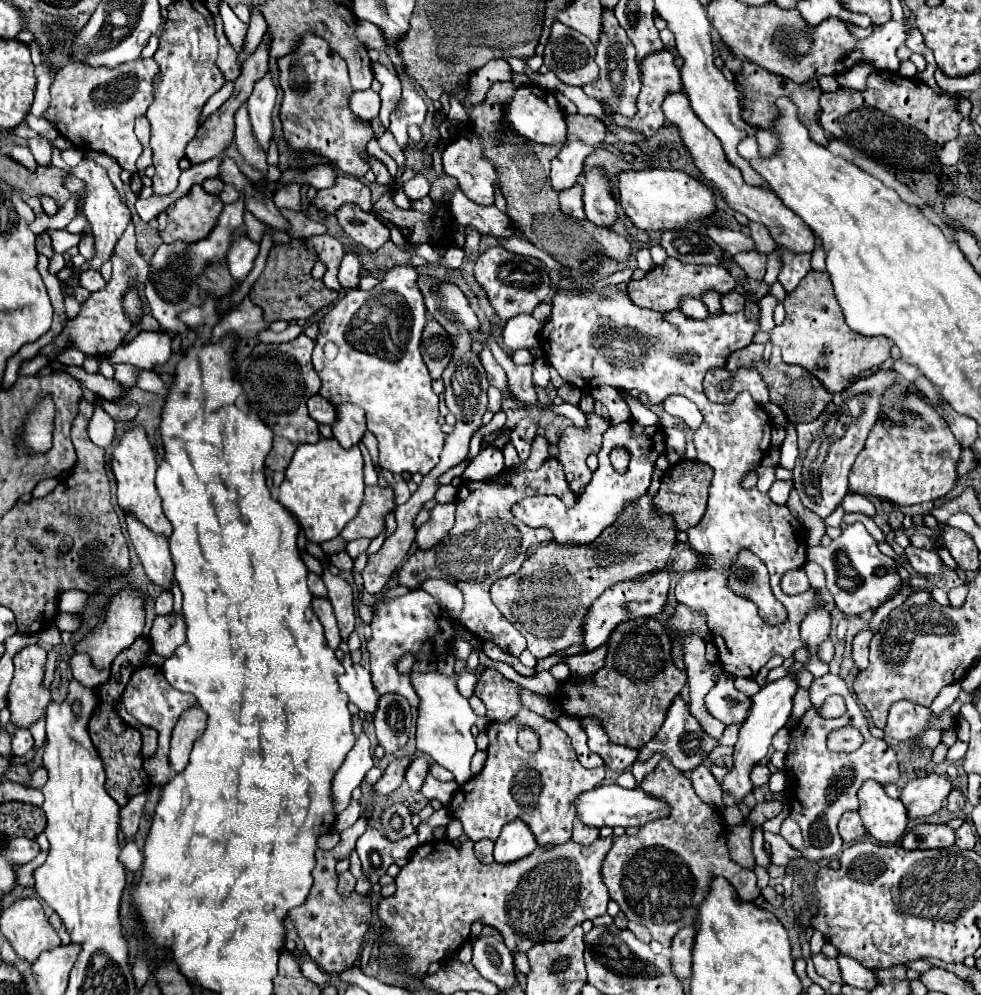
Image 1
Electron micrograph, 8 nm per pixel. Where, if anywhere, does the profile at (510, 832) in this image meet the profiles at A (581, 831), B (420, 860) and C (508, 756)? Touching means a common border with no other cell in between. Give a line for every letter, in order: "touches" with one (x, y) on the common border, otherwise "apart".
A: apart
B: touches (517, 860)
C: touches (523, 823)

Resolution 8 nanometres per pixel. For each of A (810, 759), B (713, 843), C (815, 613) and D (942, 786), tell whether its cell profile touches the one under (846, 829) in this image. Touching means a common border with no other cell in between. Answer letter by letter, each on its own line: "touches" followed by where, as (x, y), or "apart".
A: touches (839, 820)
B: apart
C: apart
D: apart

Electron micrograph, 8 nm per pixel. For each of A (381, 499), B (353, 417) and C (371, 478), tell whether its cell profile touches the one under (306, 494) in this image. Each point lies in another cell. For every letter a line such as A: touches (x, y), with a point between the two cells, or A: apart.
A: touches (355, 514)
B: touches (342, 445)
C: touches (363, 464)

